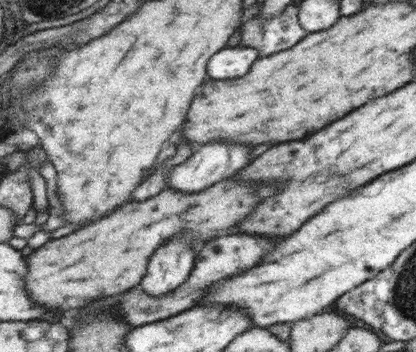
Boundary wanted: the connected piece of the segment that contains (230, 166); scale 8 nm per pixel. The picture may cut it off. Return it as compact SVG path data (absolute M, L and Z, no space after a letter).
M208 142L200 146L186 162L175 166L169 174L168 184L164 189L178 189L180 192L197 193L206 187L212 187L219 180L232 177L239 168L248 164L248 150L252 146L234 146L234 144L224 144L224 142Z

